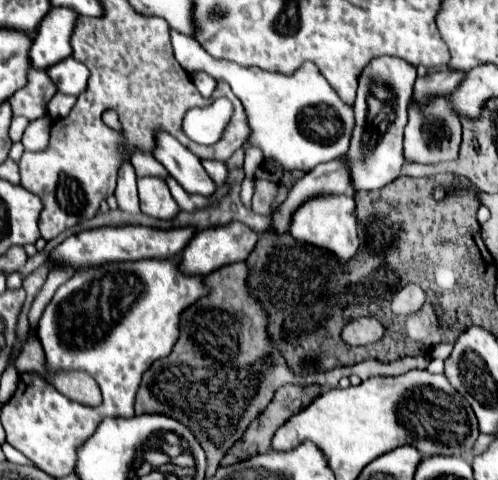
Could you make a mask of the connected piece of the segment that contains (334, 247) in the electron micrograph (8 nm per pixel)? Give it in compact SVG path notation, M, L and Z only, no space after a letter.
M316 196L302 204L290 224L290 234L294 240L304 240L308 244L316 244L318 248L324 248L332 252L340 264L346 264L352 256L356 256L358 250L358 232L356 232L356 210L354 210L354 198L350 196Z

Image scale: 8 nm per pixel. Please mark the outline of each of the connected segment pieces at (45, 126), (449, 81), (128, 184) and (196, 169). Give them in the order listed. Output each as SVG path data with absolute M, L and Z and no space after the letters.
M40 118L28 124L24 136L22 136L22 144L26 150L44 150L44 146L48 146L48 132L50 132L50 124L52 118Z
M442 70L442 72L432 72L424 78L418 78L414 84L414 98L416 104L428 104L428 100L436 96L448 96L452 90L462 80L462 72L456 70Z
M124 162L118 174L118 188L114 192L118 200L118 208L128 214L140 214L138 190L136 190L136 174L130 162Z
M158 132L156 150L152 156L164 164L170 176L178 180L186 192L200 194L200 196L212 196L216 192L216 184L204 170L200 158L194 156L170 134Z

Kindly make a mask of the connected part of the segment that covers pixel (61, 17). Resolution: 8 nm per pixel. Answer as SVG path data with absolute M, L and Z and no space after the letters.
M54 8L40 22L30 46L30 66L46 70L52 64L70 56L70 34L76 22L76 10Z

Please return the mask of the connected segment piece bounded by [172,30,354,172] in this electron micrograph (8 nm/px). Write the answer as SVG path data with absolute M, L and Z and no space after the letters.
M172 30L172 46L176 60L186 72L206 72L218 82L224 80L230 84L248 116L248 146L260 148L264 160L274 160L284 170L300 168L308 172L316 164L336 160L348 150L354 128L352 108L336 96L314 64L308 62L290 76L262 68L242 68L242 64L232 64L232 60L216 60L214 56L208 56L196 38L184 36L176 30Z

